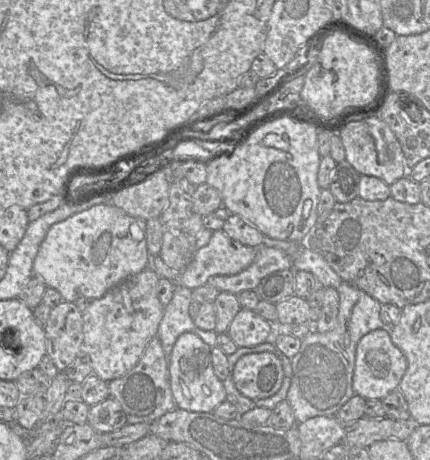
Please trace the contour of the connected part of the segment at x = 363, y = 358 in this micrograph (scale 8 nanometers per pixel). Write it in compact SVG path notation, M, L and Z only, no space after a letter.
M382 327L364 335L357 344L353 391L366 400L382 400L390 392L399 388L400 381L408 367L402 351L392 342L390 329Z

